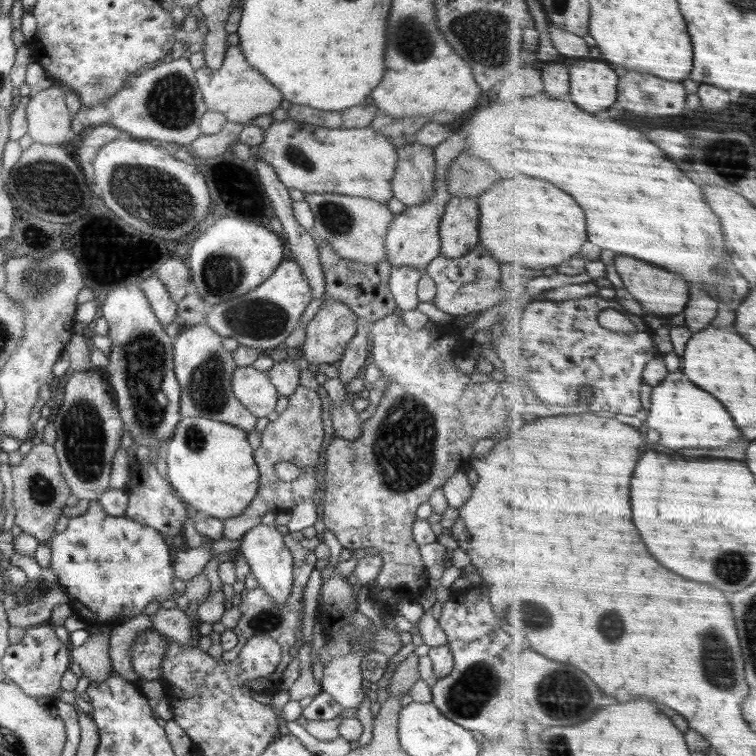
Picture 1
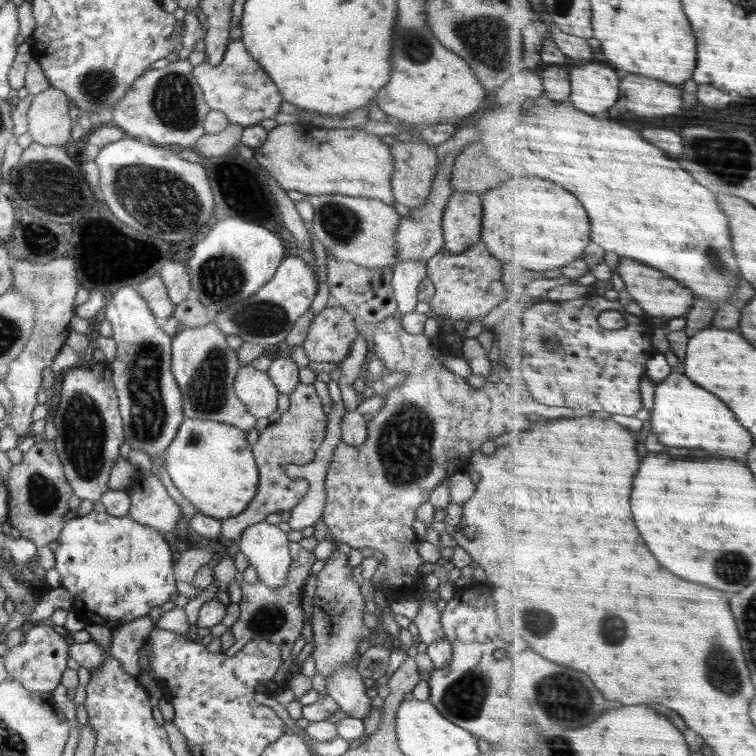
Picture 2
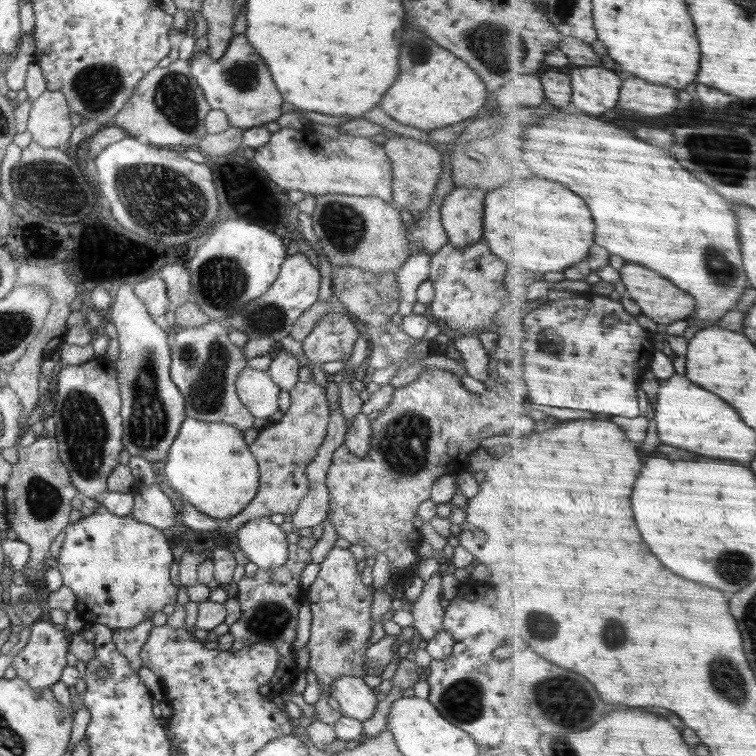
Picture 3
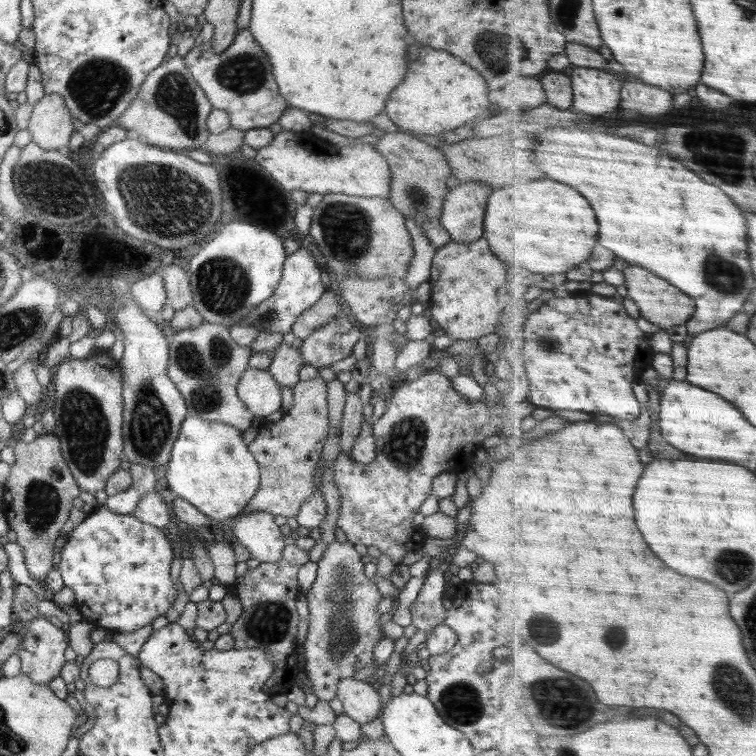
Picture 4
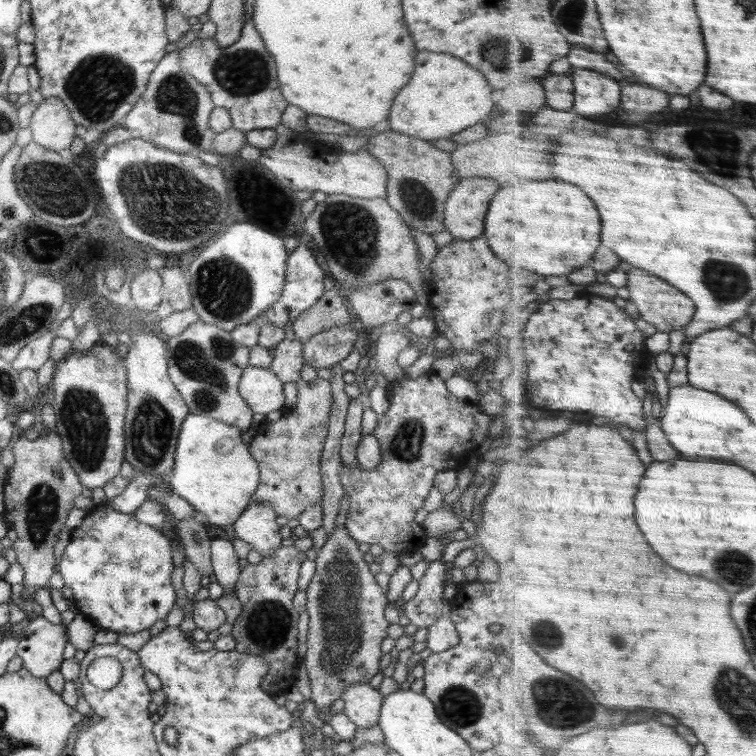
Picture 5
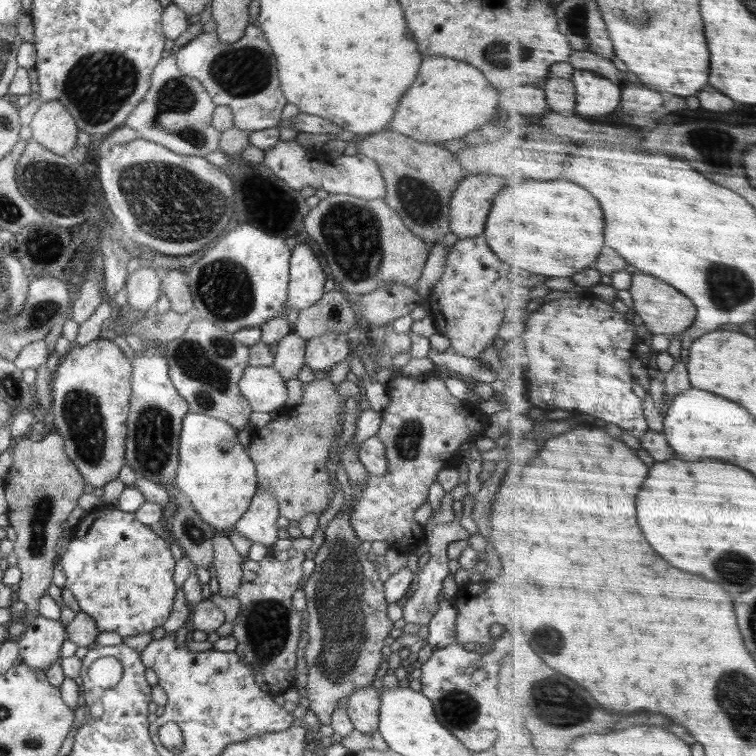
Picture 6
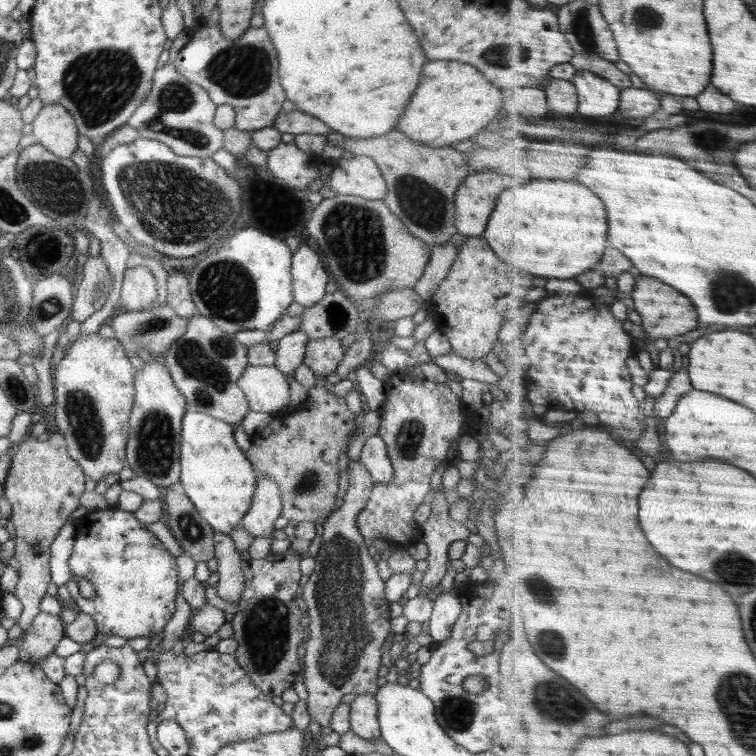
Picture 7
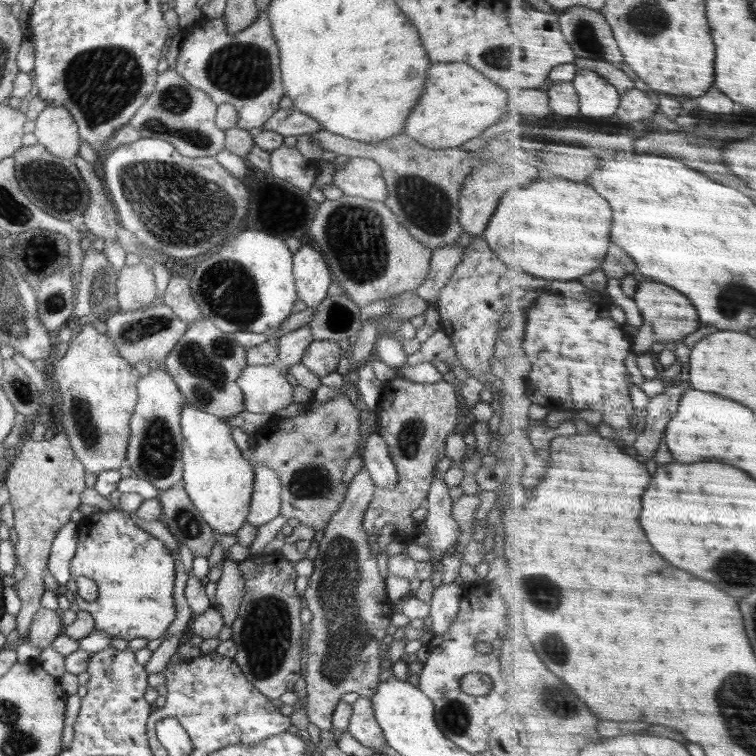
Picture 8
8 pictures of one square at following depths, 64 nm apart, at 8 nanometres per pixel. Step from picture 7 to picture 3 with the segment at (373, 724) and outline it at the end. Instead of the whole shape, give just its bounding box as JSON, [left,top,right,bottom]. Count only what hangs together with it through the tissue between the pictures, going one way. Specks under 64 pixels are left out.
[330,676,378,722]

